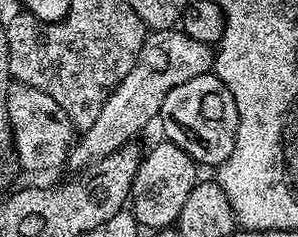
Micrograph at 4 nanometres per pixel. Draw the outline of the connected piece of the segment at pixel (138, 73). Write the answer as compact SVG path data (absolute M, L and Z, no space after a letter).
M180 28L146 33L143 48L135 60L135 68L131 68L131 72L127 72L127 76L115 88L115 92L107 96L107 104L103 104L95 124L91 124L91 128L80 135L79 141L69 152L68 168L73 169L73 172L80 172L136 139L136 134L152 118L154 121L160 115L163 100L167 92L171 92L171 88L179 88L179 84L212 71L214 53L213 46L191 40L191 36L187 36Z

